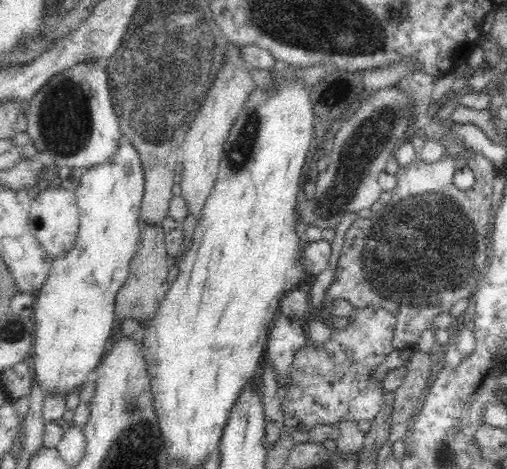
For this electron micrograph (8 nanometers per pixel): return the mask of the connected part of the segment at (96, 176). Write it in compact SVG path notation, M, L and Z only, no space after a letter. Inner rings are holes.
M123 137L118 143L117 151L114 156L110 157L105 163L98 166L91 166L83 171L80 178L80 182L76 187L74 194L76 195L76 200L78 203L79 210L79 229L77 237L75 238L73 247L71 251L64 253L62 256L57 256L52 258L52 267L49 271L49 277L47 281L43 283L43 287L34 295L34 310L33 319L36 326L35 339L33 345L33 351L30 357L30 364L32 366L32 376L35 376L37 384L45 390L45 393L51 392L53 394L61 394L64 397L68 397L68 394L73 391L73 389L80 390L81 384L87 381L93 374L93 371L98 367L97 362L102 358L109 342L111 341L112 328L115 320L115 299L117 293L123 288L123 285L128 281L128 274L130 271L130 264L133 260L133 256L138 249L140 227L138 224L139 214L142 205L143 193L145 189L145 174L143 174L143 164L139 159L139 152L135 151L133 144L127 138Z

